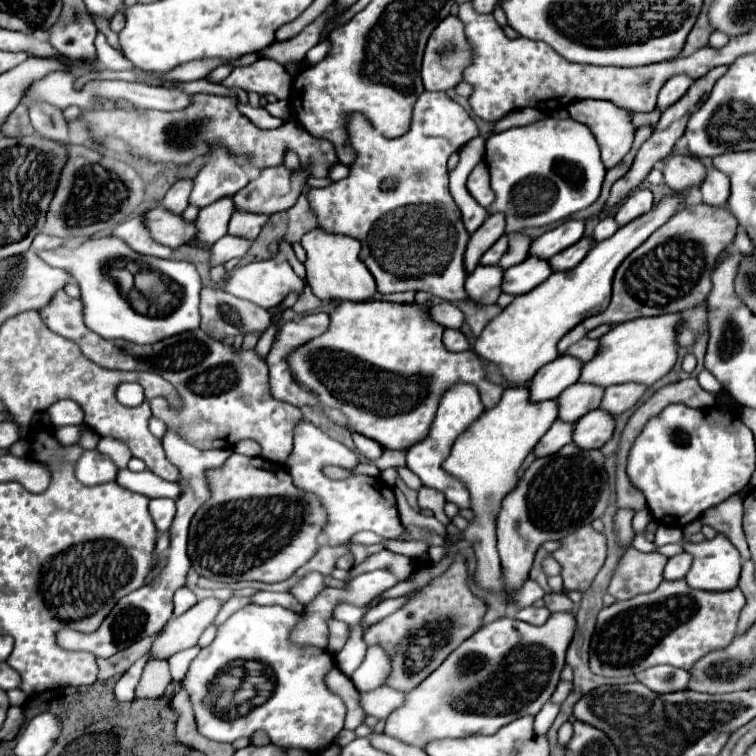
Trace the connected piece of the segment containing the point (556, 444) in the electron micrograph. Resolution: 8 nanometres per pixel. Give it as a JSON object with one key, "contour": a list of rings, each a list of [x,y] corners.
{"contour":[[[555,422],[547,434],[537,442],[535,446],[535,456],[543,458],[549,454],[555,454],[557,450],[561,450],[565,444],[573,442],[573,424],[571,422]]]}

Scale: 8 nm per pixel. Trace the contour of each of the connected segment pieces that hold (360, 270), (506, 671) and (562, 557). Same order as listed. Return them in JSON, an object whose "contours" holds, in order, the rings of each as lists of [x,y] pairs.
{"contours":[[[[313,228],[303,234],[301,246],[307,252],[307,284],[313,288],[313,294],[321,300],[353,300],[353,302],[365,302],[375,292],[375,278],[371,278],[371,272],[359,258],[361,242],[349,236],[329,234],[319,228]]],[[[557,612],[557,614],[551,614],[551,618],[543,624],[543,626],[533,626],[533,624],[527,624],[527,622],[521,622],[521,620],[511,620],[511,618],[499,618],[483,628],[479,628],[471,638],[467,638],[457,650],[453,650],[453,654],[435,670],[431,672],[415,690],[411,690],[407,694],[407,700],[401,708],[397,708],[395,712],[389,714],[387,718],[387,724],[385,724],[385,734],[387,736],[393,736],[393,738],[399,738],[401,742],[407,742],[411,746],[417,746],[417,748],[425,748],[429,742],[433,740],[441,740],[441,738],[467,738],[467,736],[473,736],[473,734],[495,734],[499,728],[503,728],[505,724],[521,718],[521,716],[529,716],[529,714],[537,714],[541,710],[541,706],[551,698],[551,694],[555,692],[555,686],[559,682],[559,674],[563,670],[563,664],[565,664],[565,650],[573,638],[573,632],[575,632],[575,616],[573,614],[567,614],[567,612]]],[[[581,526],[577,532],[573,532],[567,538],[563,538],[561,544],[563,544],[563,548],[559,548],[557,552],[553,552],[553,558],[563,568],[563,586],[565,586],[565,592],[587,590],[591,586],[593,578],[597,576],[597,572],[601,570],[605,554],[607,554],[605,534],[599,534],[591,526]]]]}

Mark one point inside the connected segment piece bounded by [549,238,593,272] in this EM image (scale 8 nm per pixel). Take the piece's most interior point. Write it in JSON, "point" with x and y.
{"point":[569,258]}

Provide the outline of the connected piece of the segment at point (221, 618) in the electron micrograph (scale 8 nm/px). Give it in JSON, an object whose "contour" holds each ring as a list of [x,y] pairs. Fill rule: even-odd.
{"contour":[[[233,596],[233,598],[229,598],[225,604],[223,604],[223,608],[221,608],[221,612],[217,614],[217,618],[215,618],[215,624],[219,626],[219,624],[223,624],[231,614],[235,614],[237,610],[241,610],[243,606],[247,606],[247,604],[251,604],[251,598],[239,598],[239,596]]]}

